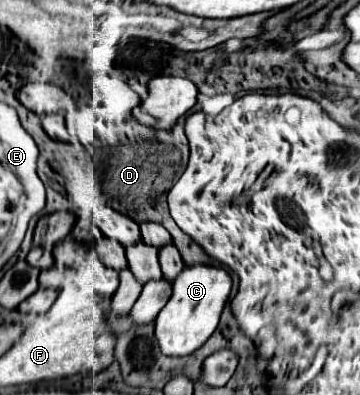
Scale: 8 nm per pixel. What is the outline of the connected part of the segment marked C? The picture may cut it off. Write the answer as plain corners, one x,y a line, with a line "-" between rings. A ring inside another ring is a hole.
193,265
185,267
173,281
173,297
159,311
155,319
155,337
165,355
191,355
197,351
217,329
221,311
231,293
231,277
221,267

